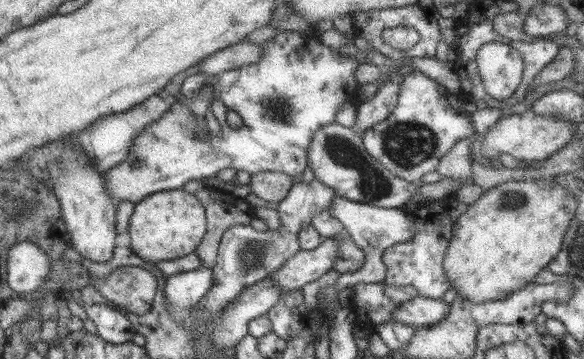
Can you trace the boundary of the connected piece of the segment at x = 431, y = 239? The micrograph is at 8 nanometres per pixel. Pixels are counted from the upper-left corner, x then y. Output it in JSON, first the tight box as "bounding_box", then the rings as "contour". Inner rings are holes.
{"bounding_box":[382,193,468,299],"contour":[[[456,193],[442,200],[429,200],[418,204],[414,212],[408,212],[408,216],[414,221],[416,234],[413,241],[389,246],[384,251],[382,262],[386,265],[386,278],[384,284],[387,286],[414,286],[418,294],[432,299],[443,299],[443,294],[451,287],[451,281],[447,279],[444,270],[444,259],[449,249],[451,238],[454,238],[453,230],[455,222],[468,210],[468,206],[457,200]]]}

